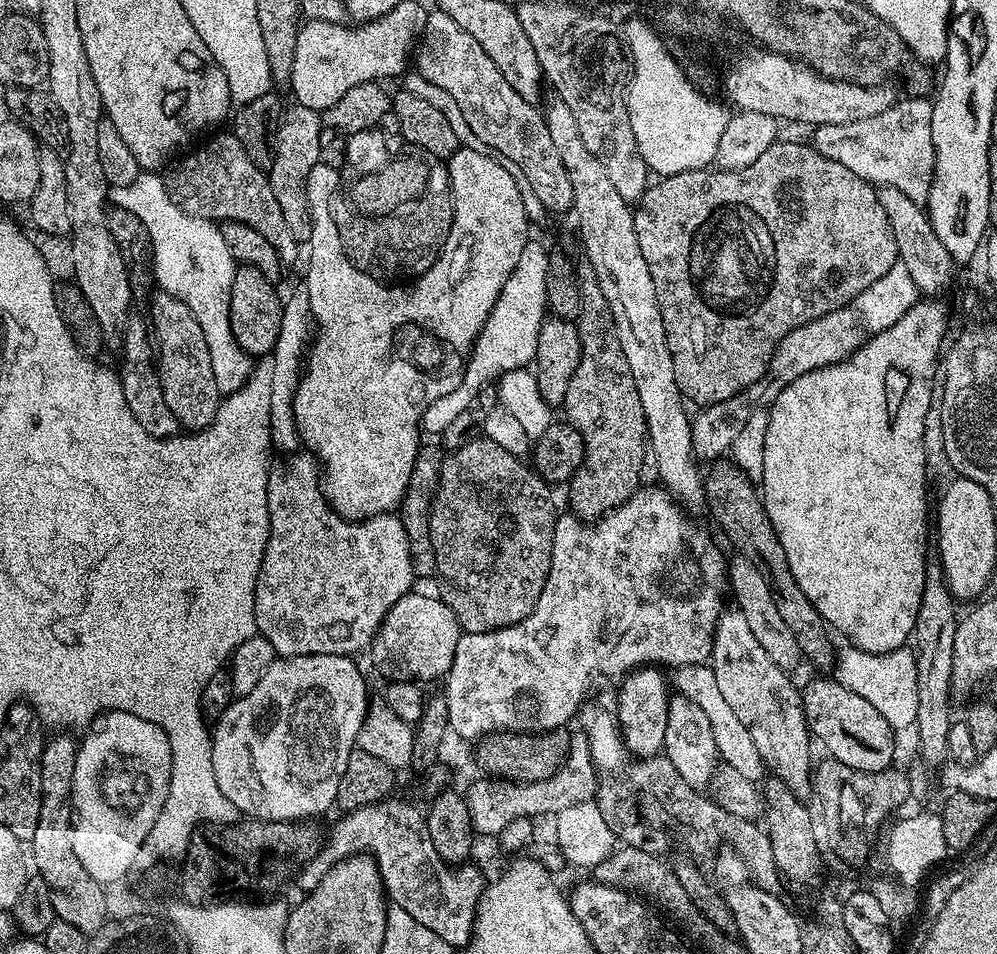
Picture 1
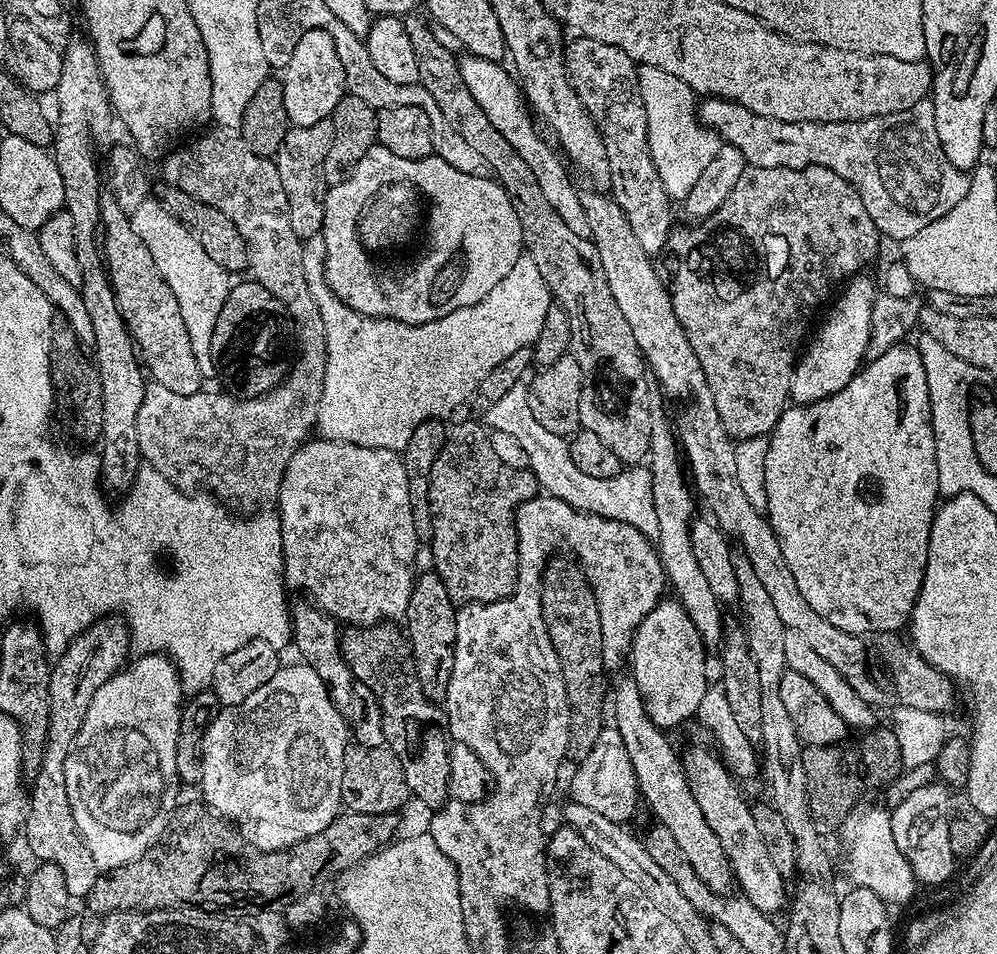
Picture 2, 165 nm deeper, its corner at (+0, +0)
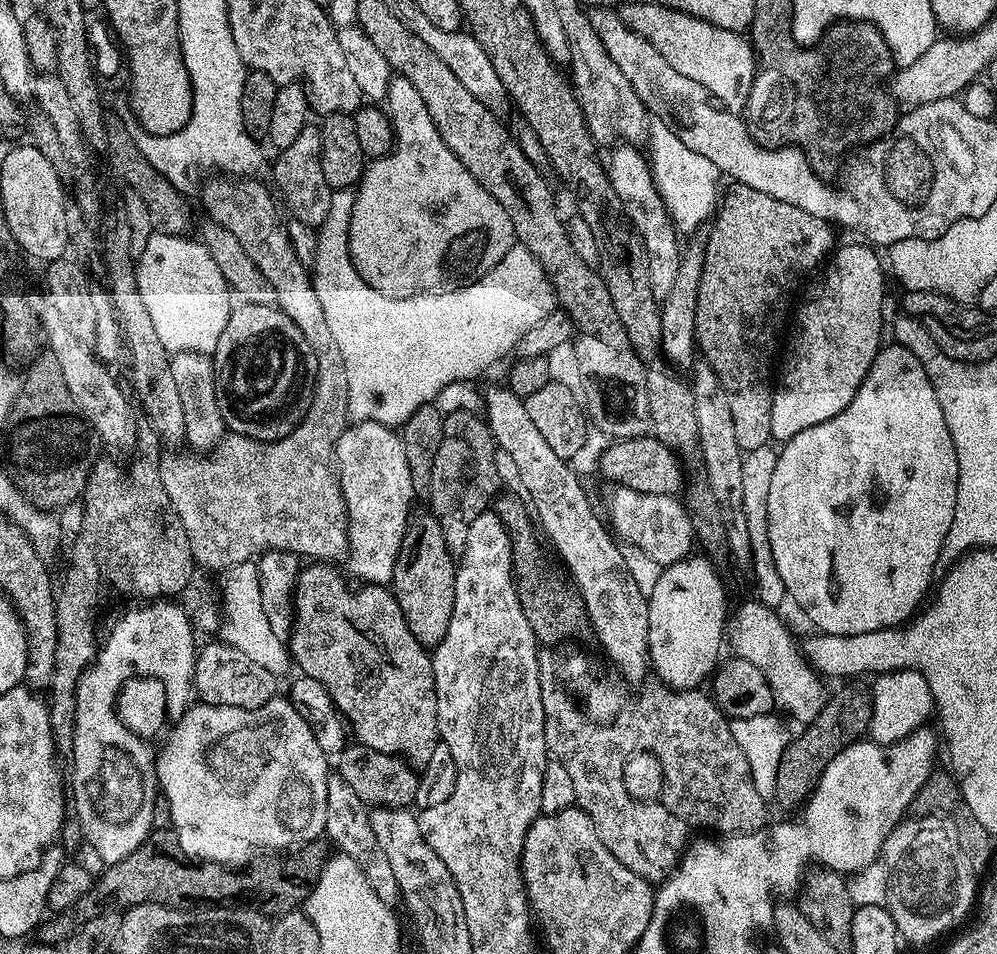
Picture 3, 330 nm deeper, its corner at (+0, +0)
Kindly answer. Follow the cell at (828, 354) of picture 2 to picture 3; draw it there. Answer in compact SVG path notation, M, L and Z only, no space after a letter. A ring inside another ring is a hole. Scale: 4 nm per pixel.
M864 242L856 243L860 244L848 244L845 248L835 249L831 257L833 268L809 290L808 297L800 304L800 309L799 304L795 309L796 333L792 336L792 345L789 346L788 357L784 360L784 373L781 376L779 373L778 383L772 394L770 430L773 441L789 440L802 430L810 430L810 426L818 426L818 422L834 418L834 414L842 414L842 410L850 406L854 394L858 394L874 358L881 350L880 331L883 328L885 331L886 328L886 320L884 324L886 268L882 263L881 253L879 256L876 253L879 251L875 247Z

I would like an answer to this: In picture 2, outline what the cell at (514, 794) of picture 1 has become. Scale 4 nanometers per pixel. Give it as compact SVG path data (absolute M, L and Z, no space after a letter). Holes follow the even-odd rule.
M615 726L601 727L594 742L594 750L590 750L590 754L586 754L586 758L575 767L570 800L590 806L596 813L610 818L612 822L627 825L628 819L635 814L636 807L641 806L642 797L634 766L630 766L630 754L626 754L626 742L622 742L622 734L618 734Z

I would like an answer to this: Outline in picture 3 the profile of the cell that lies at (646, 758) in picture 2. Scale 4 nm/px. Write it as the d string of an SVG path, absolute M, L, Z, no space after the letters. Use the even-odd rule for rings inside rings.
M507 386L483 393L482 416L492 431L497 449L514 458L539 531L546 540L548 535L549 542L564 559L563 567L580 593L587 623L596 631L596 640L608 655L607 663L629 682L649 675L648 598L634 586L634 578L630 578L630 570L626 570L621 545L614 539L609 525L596 517L579 478L568 469L571 468L569 461L558 458L558 454L550 450L542 433L534 427L530 414L526 414L523 399Z

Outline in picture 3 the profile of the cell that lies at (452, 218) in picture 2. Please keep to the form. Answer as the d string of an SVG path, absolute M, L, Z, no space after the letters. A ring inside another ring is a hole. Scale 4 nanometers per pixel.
M399 74L393 75L386 97L386 112L394 121L394 147L388 155L380 159L373 159L365 167L364 175L361 176L360 183L356 188L354 210L350 214L350 258L354 262L354 270L358 270L358 274L366 283L374 286L374 290L378 290L378 294L386 294L390 298L416 296L419 292L449 292L474 283L478 278L482 278L482 274L494 270L494 266L498 262L502 262L506 250L512 248L514 243L512 223L506 210L502 210L502 206L498 206L496 199L480 185L478 178L474 178L474 174L470 174L470 170L466 170L466 166L462 166L462 162L458 162L458 158L448 149L446 142L442 142L442 134L438 134L438 130L430 118L430 110L426 110L426 102L422 102L422 94L418 94L418 90L414 90L414 82L410 82L410 78Z

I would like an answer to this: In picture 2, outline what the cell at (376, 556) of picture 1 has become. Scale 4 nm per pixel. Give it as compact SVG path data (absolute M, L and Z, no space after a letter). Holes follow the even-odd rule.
M319 438L309 439L307 442L301 444L300 448L286 466L284 477L282 478L282 486L280 487L280 495L278 497L278 515L280 517L280 529L282 530L282 550L284 551L284 579L287 587L301 588L304 592L309 592L310 595L316 596L315 603L319 605L325 613L328 614L333 620L339 622L344 626L367 626L369 624L378 624L381 622L396 622L400 619L407 617L408 607L410 606L410 594L412 593L412 585L414 583L414 571L412 567L416 564L416 547L418 541L416 538L416 531L414 530L414 514L410 506L410 490L408 489L408 475L406 474L406 466L404 465L401 453L391 452L390 450L382 450L381 448L371 448L370 446L354 446L350 442L344 442L341 439L337 440L321 440Z

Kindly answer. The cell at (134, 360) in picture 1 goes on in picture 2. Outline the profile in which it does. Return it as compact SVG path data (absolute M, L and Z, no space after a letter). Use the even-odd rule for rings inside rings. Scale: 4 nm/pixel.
M212 126L208 130L205 136L200 136L189 144L181 143L163 157L162 162L168 165L168 174L162 178L163 183L167 187L190 194L190 198L198 198L198 202L212 200L210 206L214 206L214 210L222 210L222 214L226 214L226 218L234 222L238 234L242 234L246 242L251 279L266 286L266 290L270 290L270 294L274 294L274 298L278 298L288 311L298 348L300 344L300 357L292 372L290 368L277 388L264 396L255 396L249 400L237 398L224 390L204 390L194 396L183 396L174 394L174 390L161 384L145 383L142 406L138 406L138 446L143 463L158 470L158 474L165 476L178 489L189 494L207 490L229 505L264 506L267 505L264 504L267 500L275 501L279 497L282 478L290 458L313 431L316 405L320 402L320 383L324 381L326 372L326 330L322 326L318 306L314 306L314 298L310 298L310 289L306 287L306 273L302 270L302 241L290 227L286 190L282 190L282 178L278 178L275 159L254 154L254 150L246 146L235 128Z

